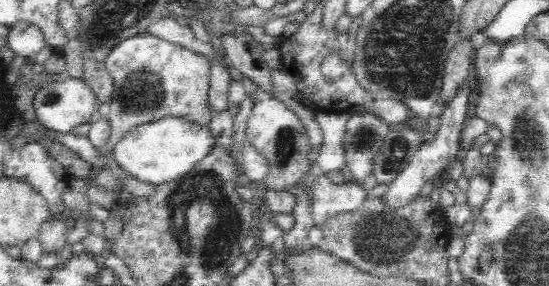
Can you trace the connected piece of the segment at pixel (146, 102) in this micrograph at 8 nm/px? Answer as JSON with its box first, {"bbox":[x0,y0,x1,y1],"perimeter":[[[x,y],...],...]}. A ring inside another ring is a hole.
{"bbox":[83,32,213,191],"perimeter":[[[144,32],[119,41],[107,53],[103,66],[109,72],[114,85],[105,113],[111,132],[109,140],[98,148],[97,157],[88,163],[89,174],[83,180],[87,191],[103,173],[105,163],[113,161],[112,152],[115,145],[135,127],[175,117],[184,119],[190,125],[209,129],[213,121],[213,114],[208,105],[211,63],[205,56]]]}

